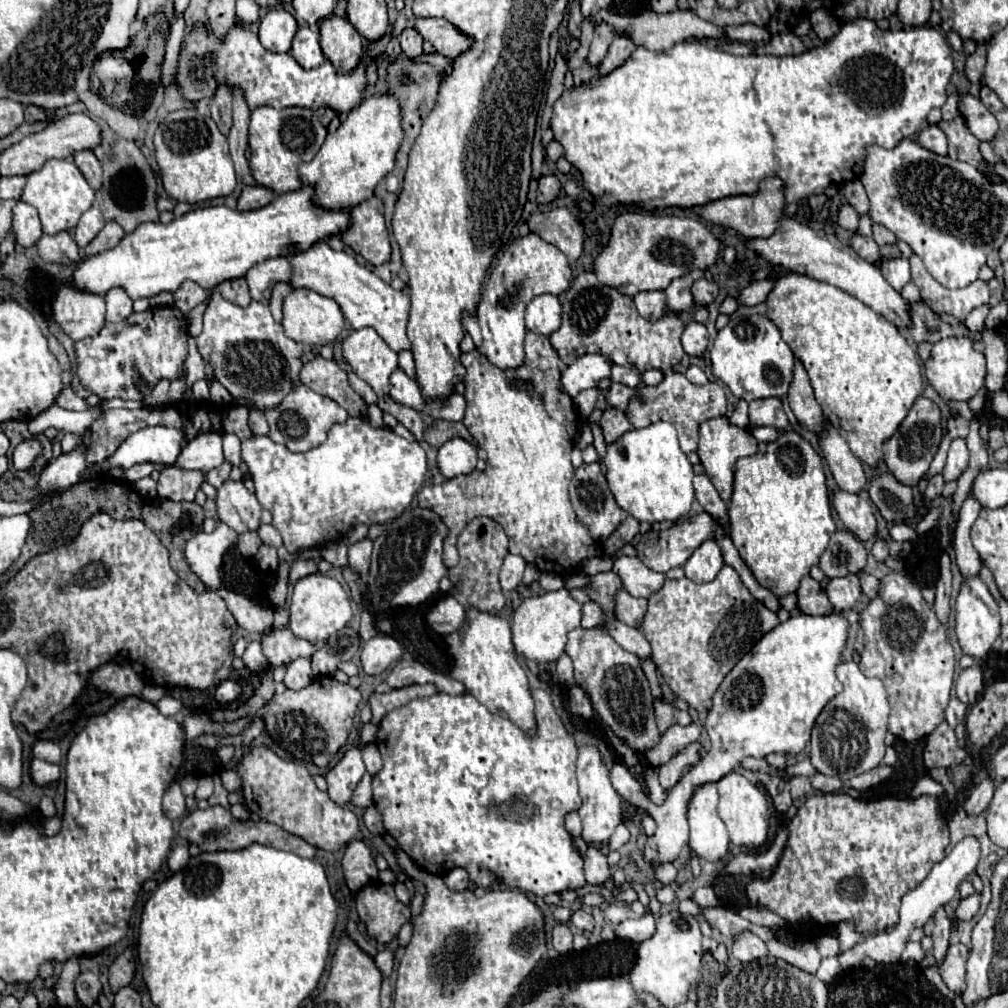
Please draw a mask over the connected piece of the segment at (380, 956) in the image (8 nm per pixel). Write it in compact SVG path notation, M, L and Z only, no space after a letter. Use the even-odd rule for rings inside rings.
M389 948L377 952L377 956L375 956L375 964L377 964L377 968L381 970L383 976L389 976L391 970L393 970L393 952L391 952Z

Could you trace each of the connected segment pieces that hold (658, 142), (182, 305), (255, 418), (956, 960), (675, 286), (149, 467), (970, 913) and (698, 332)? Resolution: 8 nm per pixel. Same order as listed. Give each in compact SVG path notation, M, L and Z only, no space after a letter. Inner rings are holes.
M857 18L841 26L839 34L835 34L825 46L807 50L799 56L735 56L716 47L709 47L705 42L681 42L665 52L649 52L641 46L633 50L633 54L609 72L599 78L595 84L583 82L581 86L565 88L561 98L555 102L551 130L555 140L563 146L565 158L577 168L583 178L583 188L591 192L603 206L635 206L641 210L665 210L665 208L695 208L705 206L709 202L721 200L725 196L735 194L753 194L757 192L759 182L765 176L779 176L785 180L785 198L787 202L797 202L799 198L821 194L831 184L845 184L861 176L861 166L865 162L865 146L879 144L883 148L893 148L901 138L909 138L917 134L927 114L933 108L941 108L947 100L947 84L953 74L953 58L951 46L943 38L943 34L931 26L919 26L909 30L885 32L875 22L867 18Z
M185 280L179 290L173 292L173 298L175 298L175 306L183 312L183 314L189 314L191 308L195 308L197 304L203 304L207 300L207 292L201 290L201 286L197 286L195 282L191 280Z
M259 410L249 412L249 428L253 434L267 434L269 432L269 426L265 422L263 412L259 412Z
M953 944L953 946L949 946L943 962L939 964L939 974L951 992L963 992L965 990L967 956L969 956L969 950L963 944Z
M693 270L681 278L675 278L665 294L667 294L667 308L671 312L685 312L693 308L693 296L691 296L691 286L695 280L699 280L703 276L701 270Z
M143 462L143 464L135 464L135 466L131 466L129 470L127 470L127 480L129 482L137 482L139 478L145 478L145 476L149 476L153 470L165 470L165 468L169 468L169 466L165 466L165 464L155 464L155 462Z
M977 892L971 894L971 896L967 896L967 898L963 898L963 900L959 902L957 910L955 910L957 920L961 920L961 922L971 920L971 918L977 914L977 910L979 910L979 902L981 902L981 896L979 896Z
M689 322L685 326L685 332L681 336L681 344L683 350L691 356L691 358L701 358L707 350L709 344L709 336L707 336L707 328L699 322Z

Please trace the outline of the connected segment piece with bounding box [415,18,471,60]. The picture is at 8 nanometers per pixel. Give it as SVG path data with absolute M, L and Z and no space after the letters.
M417 18L415 30L423 36L423 40L431 42L433 48L449 60L471 46L471 38L463 36L453 24L443 18Z

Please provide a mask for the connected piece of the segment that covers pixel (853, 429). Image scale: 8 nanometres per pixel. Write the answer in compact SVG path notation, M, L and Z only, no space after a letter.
M799 274L771 276L775 278L775 288L767 296L767 318L773 320L783 340L803 362L815 390L815 400L827 420L841 432L851 452L861 462L877 468L879 462L883 462L883 444L899 430L913 402L923 394L923 376L915 348L899 334L895 324L835 286Z

